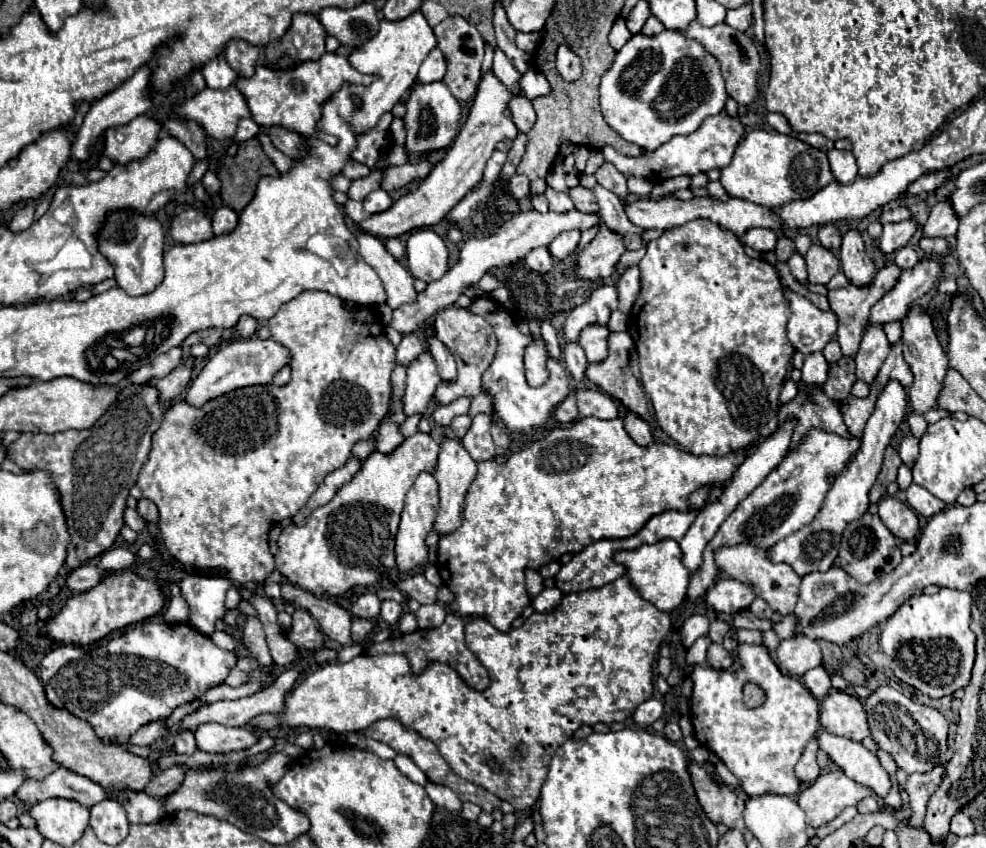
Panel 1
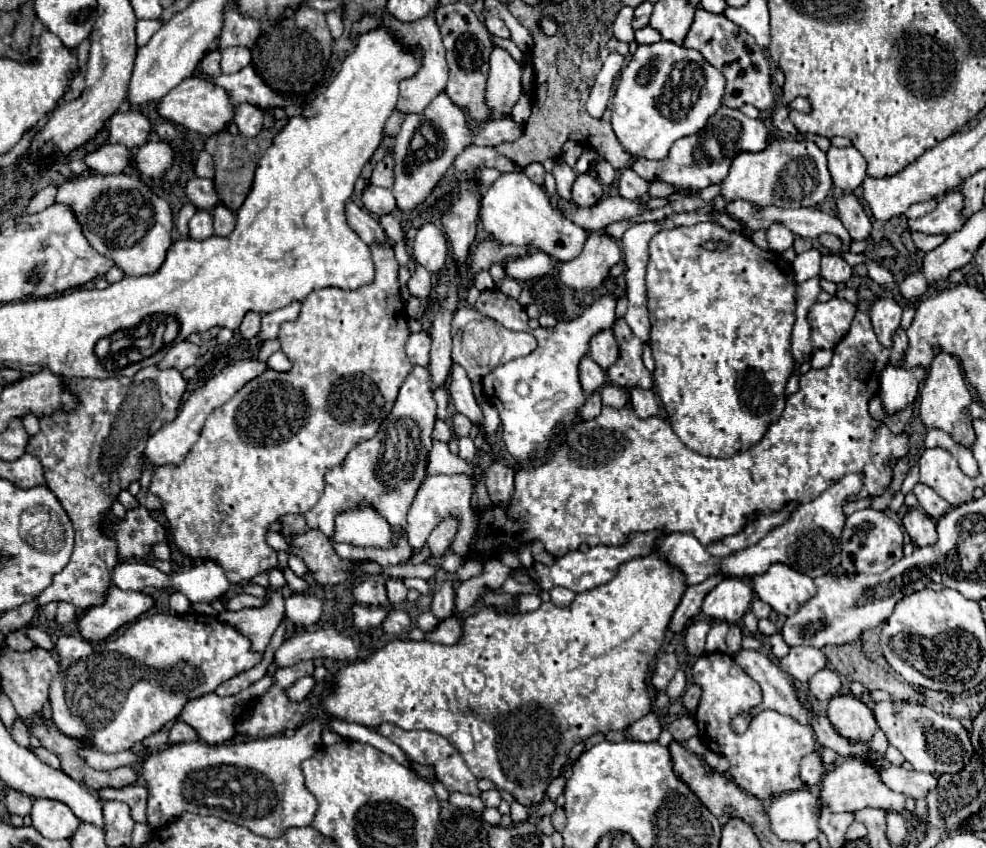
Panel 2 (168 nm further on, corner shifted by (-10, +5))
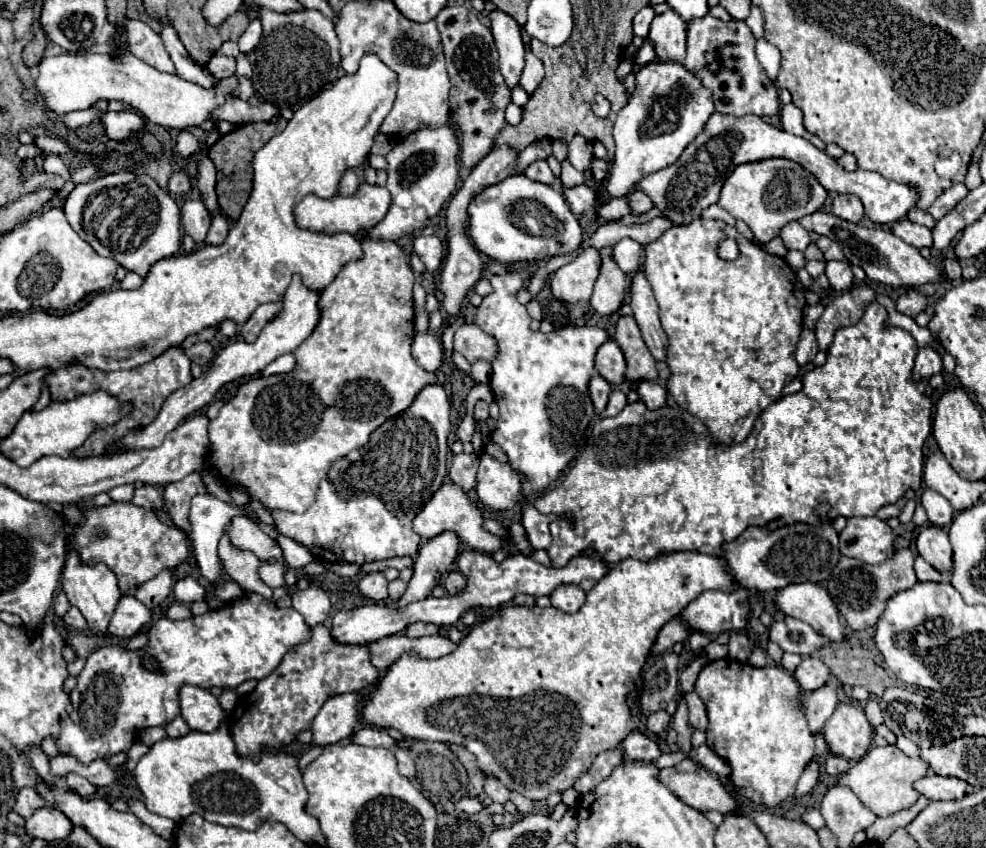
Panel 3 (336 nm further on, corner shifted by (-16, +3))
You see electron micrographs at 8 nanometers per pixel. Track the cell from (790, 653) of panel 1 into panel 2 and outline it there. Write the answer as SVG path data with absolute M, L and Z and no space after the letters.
M790 647L790 653L780 659L780 667L800 683L810 681L810 677L824 665L826 655L816 647Z

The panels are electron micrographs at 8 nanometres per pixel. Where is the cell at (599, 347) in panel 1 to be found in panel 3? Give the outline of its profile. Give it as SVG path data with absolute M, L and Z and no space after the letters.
M606 341L596 355L596 371L600 377L604 377L608 383L612 385L620 385L626 377L626 361L624 355L620 351L620 347L616 345L616 341Z

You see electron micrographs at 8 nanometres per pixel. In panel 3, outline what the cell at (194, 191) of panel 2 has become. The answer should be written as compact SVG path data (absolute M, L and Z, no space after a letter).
M178 171L178 173L174 173L168 179L168 191L170 193L182 195L182 193L188 193L190 189L192 189L192 181L190 181L190 177L188 177L186 171Z

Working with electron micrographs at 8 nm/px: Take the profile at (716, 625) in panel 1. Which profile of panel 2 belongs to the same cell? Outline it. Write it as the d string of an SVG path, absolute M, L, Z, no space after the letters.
M730 625L730 631L728 631L728 635L726 635L726 645L728 645L728 655L736 655L738 653L738 649L740 649L740 639L742 639L742 631L740 631L740 627L738 625Z

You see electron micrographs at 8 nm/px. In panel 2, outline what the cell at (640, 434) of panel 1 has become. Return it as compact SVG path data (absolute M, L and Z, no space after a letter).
M632 389L630 391L630 403L634 413L640 419L648 419L648 417L656 417L658 415L658 403L652 391L644 391L644 389Z

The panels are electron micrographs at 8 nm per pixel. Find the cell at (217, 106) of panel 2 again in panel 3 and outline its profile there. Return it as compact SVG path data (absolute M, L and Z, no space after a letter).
M128 49L122 55L114 53L62 53L58 57L44 57L38 65L36 89L44 97L44 103L50 111L64 115L70 111L82 111L94 107L96 101L124 101L136 113L144 115L148 121L174 127L174 129L190 129L204 121L208 121L214 107L224 103L224 95L218 87L204 89L196 83L184 81L178 75L160 73L132 57Z

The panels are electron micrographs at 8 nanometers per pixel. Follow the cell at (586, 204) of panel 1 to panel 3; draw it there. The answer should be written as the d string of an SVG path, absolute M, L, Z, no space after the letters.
M578 185L578 187L564 187L562 195L566 203L570 205L570 211L578 217L590 209L594 209L596 203L596 193L588 185Z

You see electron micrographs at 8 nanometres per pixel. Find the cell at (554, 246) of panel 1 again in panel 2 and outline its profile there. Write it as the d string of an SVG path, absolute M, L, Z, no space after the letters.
M522 169L512 173L502 173L500 179L486 191L484 203L480 201L480 219L484 231L490 233L500 243L510 245L526 245L532 243L536 249L548 253L556 261L570 261L580 255L588 233L564 219L562 213L544 203L546 191L532 183Z

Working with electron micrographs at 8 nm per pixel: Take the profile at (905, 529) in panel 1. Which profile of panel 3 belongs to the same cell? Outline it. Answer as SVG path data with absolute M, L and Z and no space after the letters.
M928 525L916 539L918 553L942 575L952 573L952 547L944 529Z

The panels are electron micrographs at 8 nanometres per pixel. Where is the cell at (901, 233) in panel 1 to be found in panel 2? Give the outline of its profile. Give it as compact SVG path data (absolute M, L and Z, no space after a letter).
M950 191L944 199L940 199L938 207L918 219L908 219L908 231L922 231L922 233L954 233L964 223L960 221L958 213L962 209L962 193Z

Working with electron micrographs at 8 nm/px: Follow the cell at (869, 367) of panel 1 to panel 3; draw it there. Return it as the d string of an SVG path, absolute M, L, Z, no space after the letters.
M908 289L904 291L898 299L896 299L896 309L904 315L910 315L910 317L916 317L918 313L922 313L924 309L928 307L928 297L914 291L914 289Z

